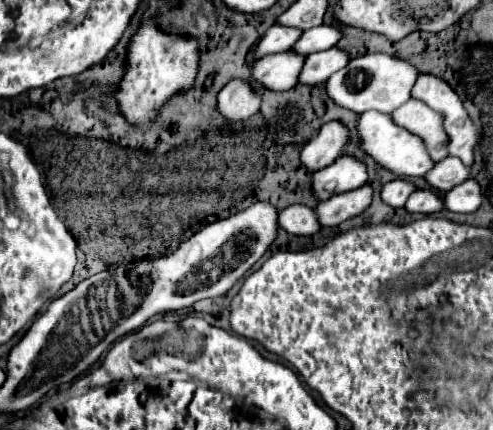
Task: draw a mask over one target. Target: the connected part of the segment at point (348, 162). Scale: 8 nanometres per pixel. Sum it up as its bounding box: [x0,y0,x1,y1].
[313,155,367,201]

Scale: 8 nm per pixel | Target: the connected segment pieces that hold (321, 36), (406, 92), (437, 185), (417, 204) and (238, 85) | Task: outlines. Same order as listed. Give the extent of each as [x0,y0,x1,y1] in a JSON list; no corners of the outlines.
[[293,25,343,55],[327,53,421,113],[427,157,471,191],[405,189,445,215],[217,79,261,123]]

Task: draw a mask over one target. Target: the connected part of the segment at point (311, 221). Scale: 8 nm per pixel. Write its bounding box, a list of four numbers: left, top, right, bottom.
[279,203,321,235]

